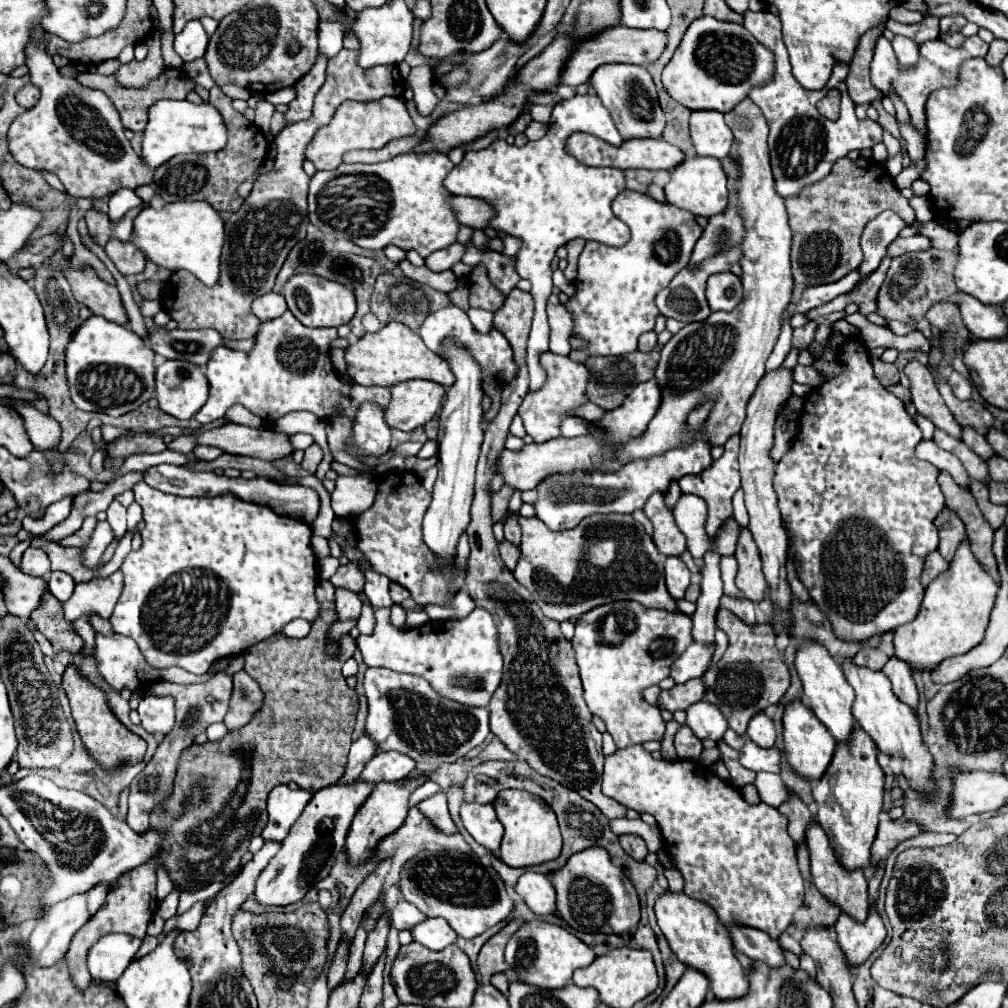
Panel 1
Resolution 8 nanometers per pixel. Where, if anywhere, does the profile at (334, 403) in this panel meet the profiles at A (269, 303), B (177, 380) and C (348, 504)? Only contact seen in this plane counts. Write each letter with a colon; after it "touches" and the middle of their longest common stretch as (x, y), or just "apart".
A: touches (274, 318)
B: touches (208, 391)
C: apart

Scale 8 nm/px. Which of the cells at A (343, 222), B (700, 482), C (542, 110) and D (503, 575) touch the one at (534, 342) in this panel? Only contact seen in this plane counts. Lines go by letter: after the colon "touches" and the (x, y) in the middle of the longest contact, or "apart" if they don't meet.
A: touches (444, 180)
B: apart
C: touches (551, 112)
D: touches (527, 340)

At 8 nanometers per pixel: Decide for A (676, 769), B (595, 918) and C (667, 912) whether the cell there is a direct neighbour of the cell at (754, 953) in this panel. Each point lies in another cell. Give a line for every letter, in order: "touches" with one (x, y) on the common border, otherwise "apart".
A: touches (754, 928)
B: apart
C: touches (731, 937)

